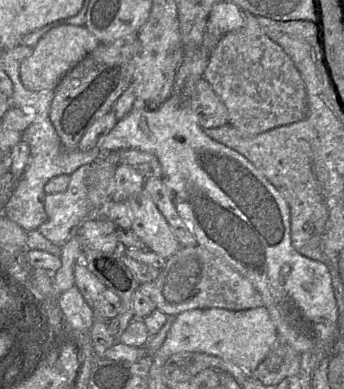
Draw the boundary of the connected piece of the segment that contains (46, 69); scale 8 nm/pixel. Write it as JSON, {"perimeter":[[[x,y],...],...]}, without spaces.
{"perimeter":[[[59,25],[45,34],[20,66],[20,80],[32,92],[54,90],[61,78],[99,45],[85,26]]]}

